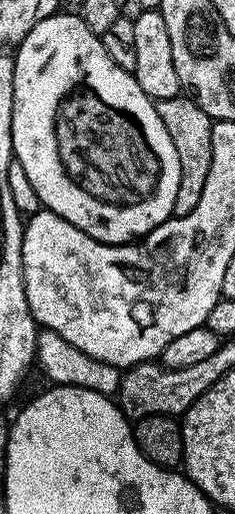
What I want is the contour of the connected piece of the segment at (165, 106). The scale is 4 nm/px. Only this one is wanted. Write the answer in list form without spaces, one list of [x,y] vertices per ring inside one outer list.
[[[190,96],[179,98],[161,98],[156,102],[158,116],[162,116],[162,124],[166,124],[166,132],[170,132],[170,140],[174,140],[174,152],[178,152],[180,179],[178,180],[178,196],[174,196],[175,217],[181,218],[194,212],[194,204],[202,196],[202,188],[206,185],[206,176],[210,176],[210,160],[212,159],[212,124],[214,119]]]

